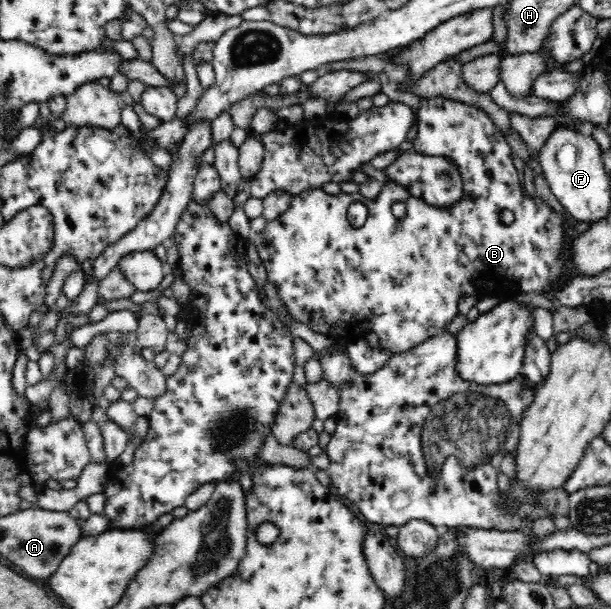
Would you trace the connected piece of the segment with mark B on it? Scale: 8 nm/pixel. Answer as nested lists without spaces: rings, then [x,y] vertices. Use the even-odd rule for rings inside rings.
[[[432,97],[420,100],[420,106],[417,110],[417,126],[418,133],[413,140],[413,151],[423,153],[423,155],[433,155],[439,157],[447,157],[458,166],[464,182],[464,193],[461,201],[456,202],[449,208],[435,208],[434,206],[423,204],[421,199],[413,198],[409,195],[407,189],[399,186],[396,182],[389,180],[386,182],[378,196],[374,199],[368,199],[356,193],[342,193],[336,195],[325,193],[322,189],[300,192],[297,196],[291,199],[289,208],[272,221],[267,221],[265,228],[258,233],[251,231],[249,238],[257,246],[260,260],[266,268],[268,280],[274,284],[280,296],[281,302],[287,308],[290,316],[298,322],[307,324],[315,333],[321,334],[338,342],[345,344],[351,342],[359,335],[355,334],[357,328],[361,328],[361,324],[367,326],[370,335],[375,335],[380,346],[392,350],[392,354],[405,352],[409,348],[417,344],[421,344],[428,338],[440,335],[443,333],[443,326],[447,326],[455,314],[458,312],[458,302],[462,296],[476,297],[495,297],[502,296],[503,298],[513,298],[519,293],[535,292],[543,295],[547,292],[549,286],[553,285],[559,275],[563,272],[565,266],[565,240],[570,229],[564,219],[557,214],[549,205],[537,196],[528,196],[520,184],[519,172],[513,166],[512,149],[507,144],[505,134],[501,129],[497,128],[495,122],[481,109],[469,105],[461,101],[439,97]],[[352,202],[361,202],[367,206],[367,218],[364,225],[354,227],[347,219],[347,207],[351,206]],[[401,202],[405,204],[406,213],[402,218],[397,218],[393,215],[393,204]],[[503,210],[511,210],[514,214],[514,221],[510,224],[503,223],[501,212]]]

